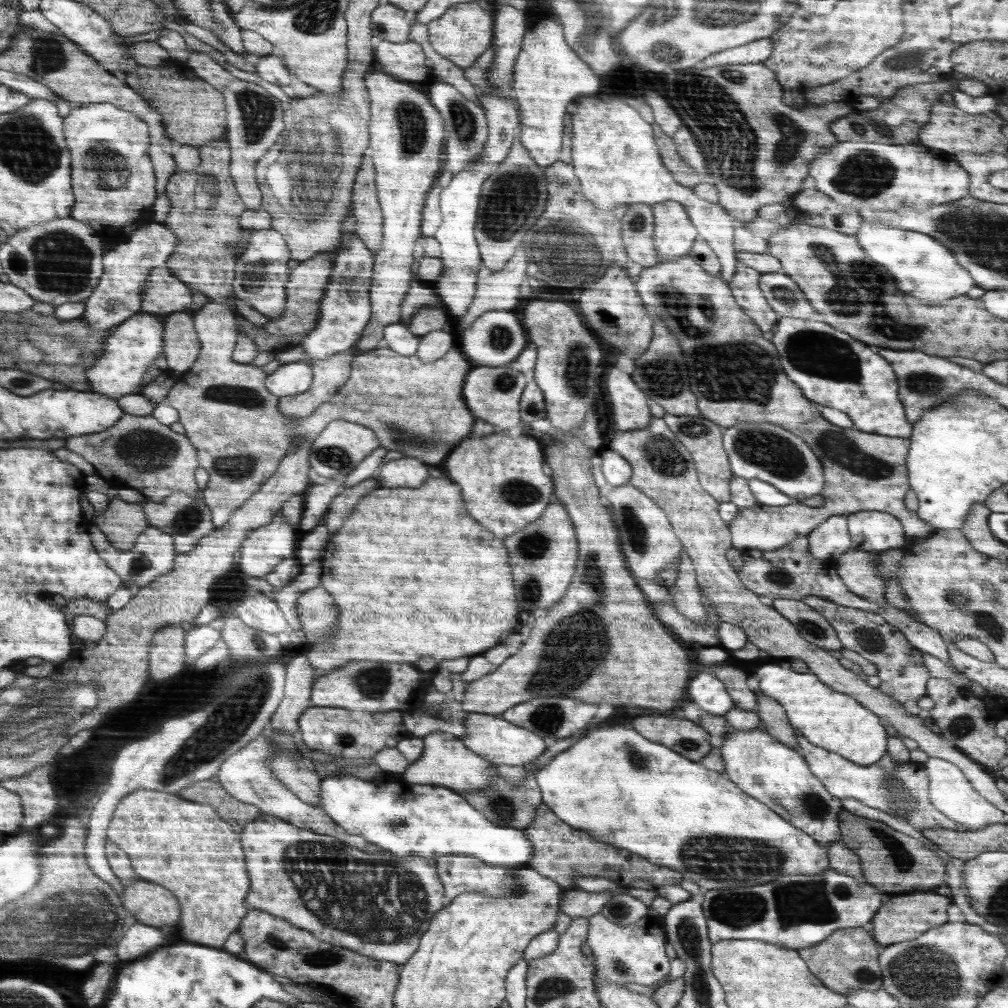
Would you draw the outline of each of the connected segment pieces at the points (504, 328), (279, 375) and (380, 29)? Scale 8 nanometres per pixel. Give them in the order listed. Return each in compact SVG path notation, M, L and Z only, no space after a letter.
M490 310L482 314L462 334L462 351L476 362L476 366L504 366L513 362L526 349L527 334L524 334L518 318L506 310Z
M292 362L282 365L268 376L264 385L280 399L303 394L309 390L313 381L314 365L308 362Z
M386 3L373 12L373 33L375 44L380 41L403 43L410 40L412 17L395 4Z

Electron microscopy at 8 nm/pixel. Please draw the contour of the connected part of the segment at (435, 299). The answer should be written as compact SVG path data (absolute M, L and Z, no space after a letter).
M418 280L418 282L414 282L413 286L414 288L409 288L409 294L405 296L405 300L401 304L401 312L404 317L400 322L408 324L412 316L424 307L438 307L447 314L445 304L442 304L444 301L440 299L440 296L436 296L436 289L428 288L432 284Z

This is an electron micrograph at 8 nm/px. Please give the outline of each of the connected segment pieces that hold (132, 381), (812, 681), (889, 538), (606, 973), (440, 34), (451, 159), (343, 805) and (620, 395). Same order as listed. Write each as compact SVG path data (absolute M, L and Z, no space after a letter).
M142 310L123 320L114 327L113 334L106 337L106 348L98 355L98 364L90 368L88 376L92 383L91 390L104 397L122 399L124 396L136 395L145 379L150 365L163 355L164 330L169 324L163 323L157 316Z
M764 664L762 668L758 668L754 672L760 678L760 692L777 700L786 711L790 724L812 744L835 752L862 766L876 764L885 755L888 733L886 733L884 720L862 706L855 698L835 691L831 686L824 684L815 674L796 672L786 664Z
M860 511L847 515L852 550L885 551L902 548L907 537L901 521L880 511Z
M601 912L587 918L590 928L586 946L592 951L592 961L597 964L598 978L611 984L642 984L658 986L669 976L671 961L666 956L667 935L664 920L646 915L630 926L610 921Z
M482 2L460 3L451 7L440 19L428 23L429 39L434 50L449 58L461 69L472 66L472 63L494 43L494 25L492 17L488 16Z
M436 80L427 85L430 86L430 100L444 117L446 128L449 131L449 140L445 148L446 166L454 176L457 172L464 171L470 164L474 164L481 152L485 150L489 136L488 119L482 108L474 101L468 100L453 85Z
M383 771L379 778L371 780L351 775L327 775L321 781L321 802L318 806L349 834L363 836L371 844L378 844L380 848L394 854L416 854L418 857L435 860L446 855L464 855L474 856L494 866L514 866L530 864L537 851L525 830L490 821L453 789L440 785L410 784L400 773Z
M613 366L607 370L605 379L617 430L626 432L646 428L651 419L651 410L645 394L636 388L630 376Z

